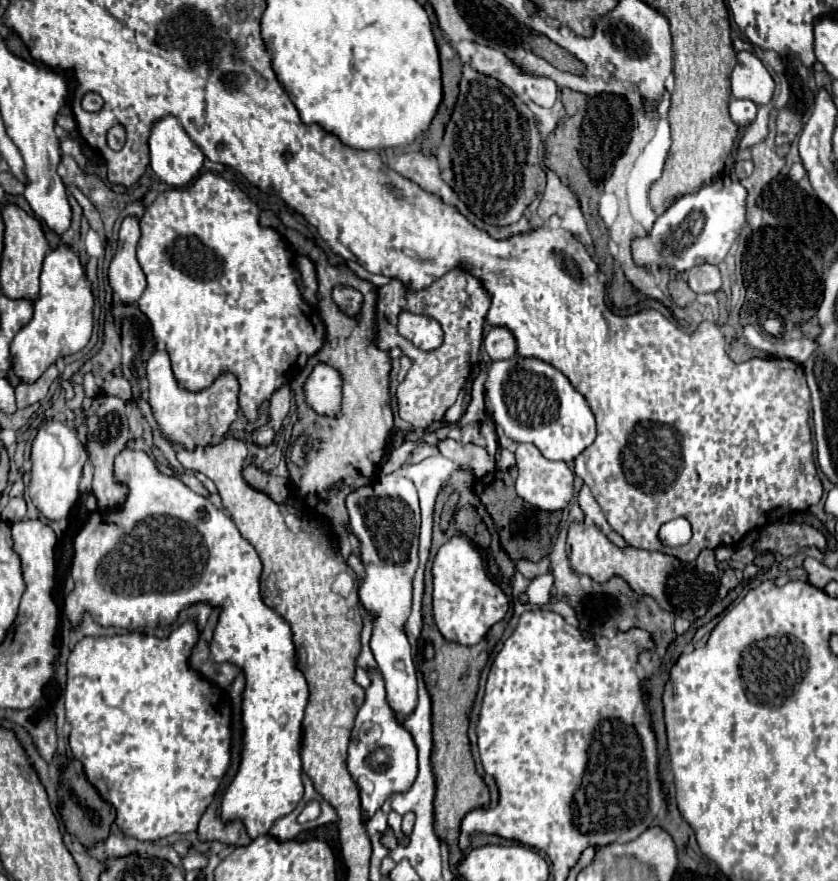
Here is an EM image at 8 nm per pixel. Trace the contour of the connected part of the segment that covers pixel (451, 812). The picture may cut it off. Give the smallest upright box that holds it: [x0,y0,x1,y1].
[422,518,490,854]

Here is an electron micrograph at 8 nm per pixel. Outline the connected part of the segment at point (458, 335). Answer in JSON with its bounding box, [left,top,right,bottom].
[376,268,490,428]

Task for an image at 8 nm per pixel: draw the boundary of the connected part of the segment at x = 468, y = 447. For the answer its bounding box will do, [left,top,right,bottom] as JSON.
[436,438,494,478]

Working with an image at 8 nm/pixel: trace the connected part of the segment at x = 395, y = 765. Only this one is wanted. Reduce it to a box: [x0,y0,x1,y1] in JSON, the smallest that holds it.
[348,670,416,816]

